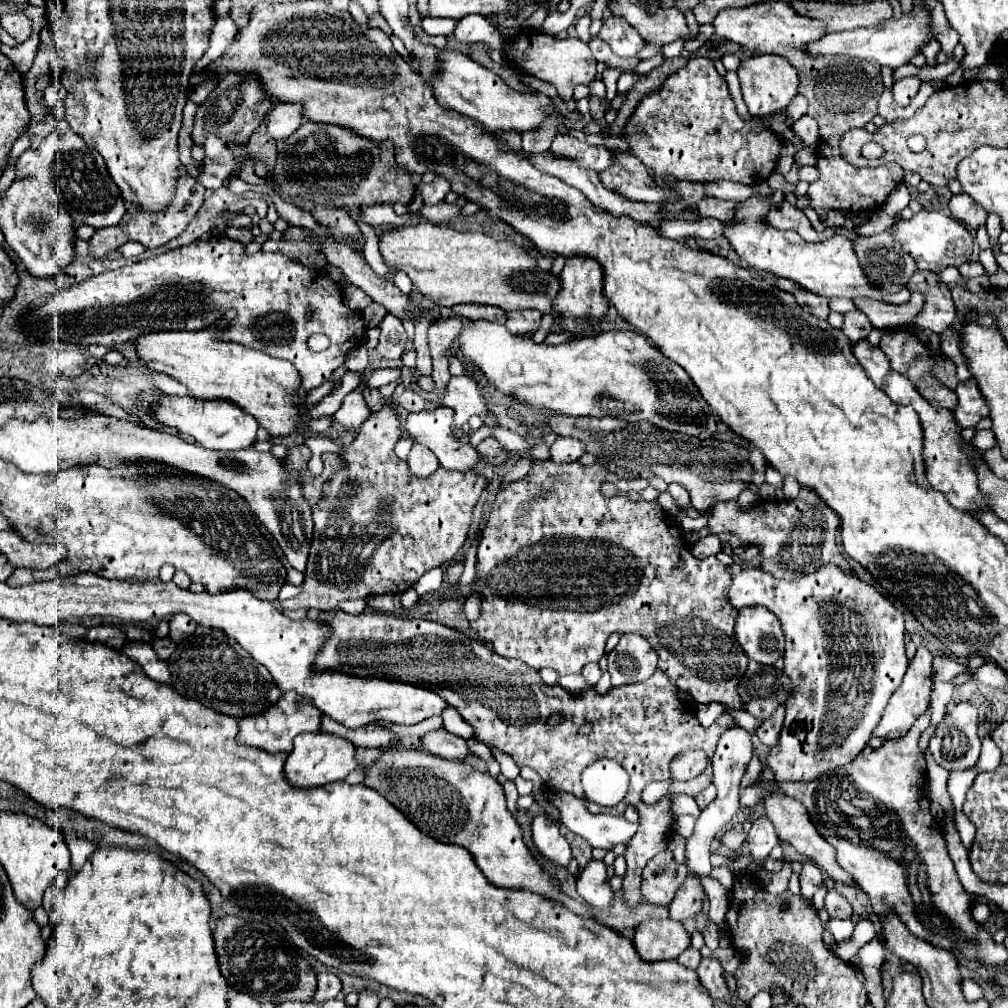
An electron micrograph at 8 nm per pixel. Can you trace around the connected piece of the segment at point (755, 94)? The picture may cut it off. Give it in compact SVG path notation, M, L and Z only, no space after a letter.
M758 54L758 56L744 58L740 62L738 76L740 76L744 102L750 114L754 116L766 116L776 110L782 110L798 94L798 74L794 66L784 56L778 56L778 54Z

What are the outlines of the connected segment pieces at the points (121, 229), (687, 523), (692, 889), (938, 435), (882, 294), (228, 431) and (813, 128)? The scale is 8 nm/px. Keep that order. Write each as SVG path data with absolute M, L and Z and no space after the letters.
M180 166L180 176L176 180L176 192L170 200L170 204L158 212L148 212L144 210L138 202L128 202L128 210L122 218L122 222L114 228L104 228L104 230L98 230L92 240L90 240L90 254L94 258L106 258L108 252L120 248L124 242L140 242L144 248L158 248L166 242L170 242L172 238L180 236L180 232L188 226L188 222L194 218L194 214L198 212L198 208L202 206L204 202L204 188L194 180L194 178L188 178L186 174L186 168Z
M708 508L700 518L696 519L692 519L684 513L681 513L678 515L677 521L680 522L680 527L685 533L693 530L700 530L700 528L704 528L704 526L706 526L706 522L708 522L708 518L710 518L710 512L712 512L712 508Z
M688 874L688 878L682 884L682 888L678 890L674 902L668 906L670 918L682 922L686 930L691 935L694 934L697 931L694 917L702 910L704 898L706 898L706 894L704 894L704 888L702 888L698 876Z
M890 370L890 374L886 376L884 382L884 392L890 396L890 400L894 400L896 404L908 404L914 406L914 410L920 416L922 422L922 430L924 430L924 458L926 458L926 474L928 474L928 482L932 484L934 490L944 492L946 500L962 512L970 512L972 516L978 514L978 510L990 510L988 504L988 496L980 492L978 488L978 476L976 476L976 462L980 460L980 454L974 446L960 444L960 428L956 424L956 418L952 414L952 410L946 408L934 408L930 406L920 394L918 390L912 386L912 382Z
M758 184L758 190L750 196L748 202L742 204L742 210L738 210L734 222L724 230L724 236L730 240L732 248L736 254L742 258L744 266L752 266L760 274L776 274L780 278L788 278L798 282L800 286L806 286L806 290L816 292L818 296L826 298L872 298L880 300L886 304L904 304L910 298L908 286L900 286L898 292L888 292L880 288L878 284L870 284L868 276L864 274L856 252L854 244L844 238L844 236L834 236L822 244L808 244L804 242L796 232L782 232L776 230L768 224L762 224L762 218L770 210L770 200L768 200L770 190L762 188Z
M162 394L158 404L152 406L152 412L156 420L160 420L166 426L178 428L178 432L190 434L198 444L202 444L208 450L244 450L254 446L256 442L256 430L258 422L254 416L246 414L244 410L238 410L238 406L230 402L206 402L198 398L188 398L188 396L166 396Z
M802 116L800 120L796 120L796 126L794 126L794 132L808 144L808 146L814 146L820 138L820 132L818 132L818 122L812 118L812 116Z

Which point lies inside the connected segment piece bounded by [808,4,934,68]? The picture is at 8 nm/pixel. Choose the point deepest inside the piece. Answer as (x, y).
(892, 43)

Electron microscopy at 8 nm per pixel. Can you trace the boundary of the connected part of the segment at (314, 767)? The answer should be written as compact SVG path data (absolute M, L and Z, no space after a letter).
M314 732L314 734L300 734L294 740L294 750L290 752L284 772L292 786L298 788L314 788L324 786L328 782L344 780L352 770L356 770L356 746L340 736L328 732Z

